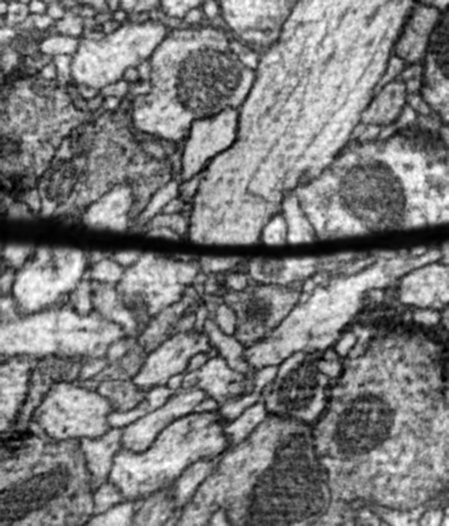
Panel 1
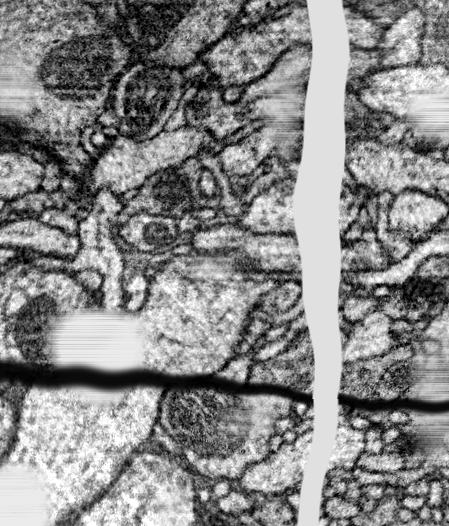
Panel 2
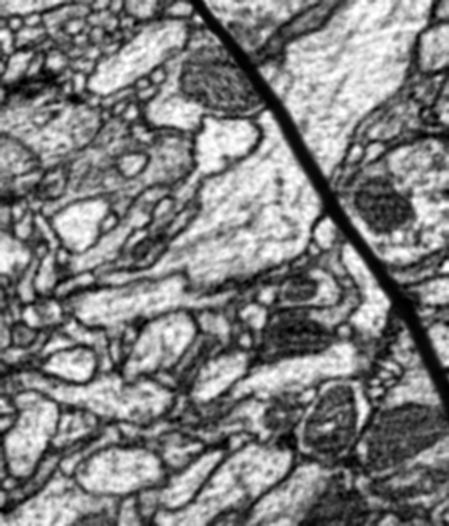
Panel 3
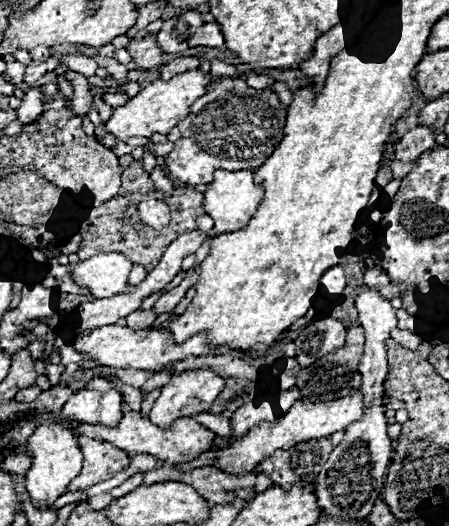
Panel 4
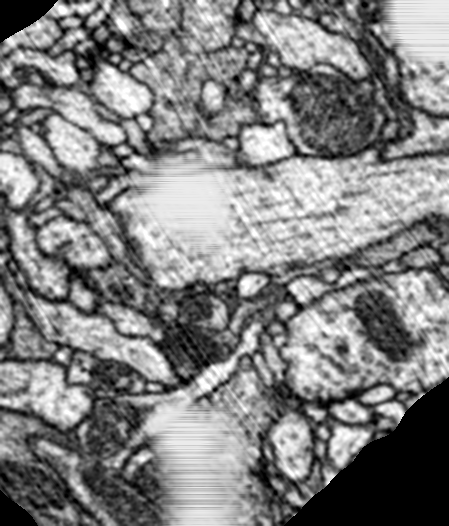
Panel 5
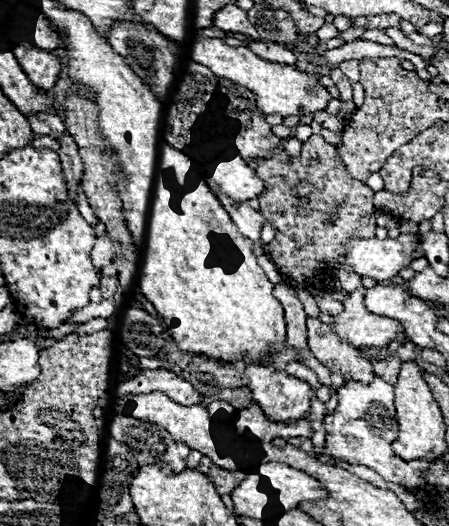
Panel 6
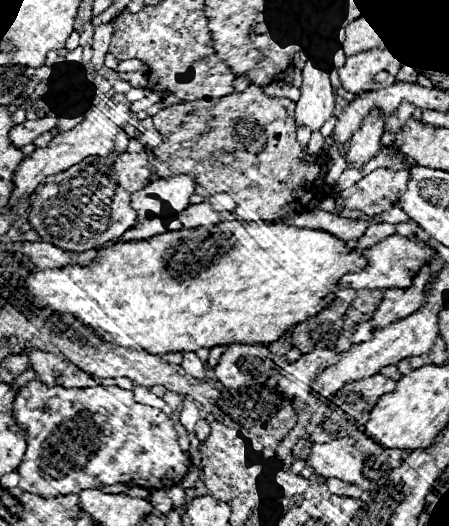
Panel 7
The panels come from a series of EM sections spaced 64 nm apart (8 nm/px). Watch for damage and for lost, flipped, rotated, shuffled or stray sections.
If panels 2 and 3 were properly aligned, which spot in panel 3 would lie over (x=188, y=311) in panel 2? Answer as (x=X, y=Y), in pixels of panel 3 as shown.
(x=270, y=204)

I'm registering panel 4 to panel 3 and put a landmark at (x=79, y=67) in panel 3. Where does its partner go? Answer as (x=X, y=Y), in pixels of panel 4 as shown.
(x=92, y=108)

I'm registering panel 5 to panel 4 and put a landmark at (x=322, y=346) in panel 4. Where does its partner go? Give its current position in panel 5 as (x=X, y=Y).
(x=206, y=318)

